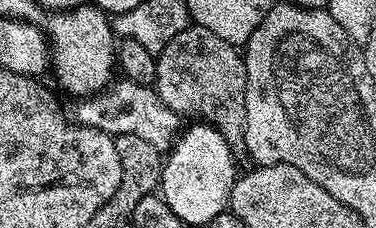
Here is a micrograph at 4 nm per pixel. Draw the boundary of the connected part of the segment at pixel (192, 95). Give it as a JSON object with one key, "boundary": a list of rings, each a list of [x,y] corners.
{"boundary":[[[191,25],[180,33],[176,33],[176,37],[172,37],[172,41],[168,41],[164,49],[157,52],[156,58],[158,64],[152,86],[158,92],[160,100],[181,117],[194,115],[190,117],[204,123],[211,123],[229,141],[231,148],[241,148],[246,128],[246,106],[244,105],[246,60],[243,52],[235,44],[216,37],[216,33],[211,33],[208,29],[197,25]]]}

